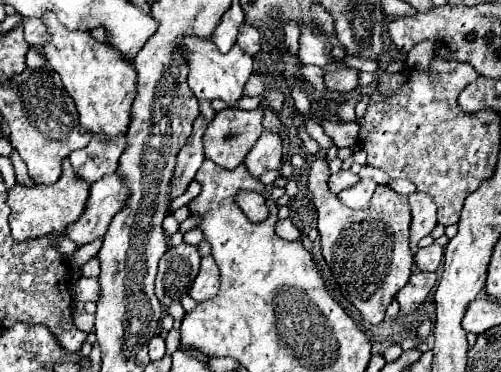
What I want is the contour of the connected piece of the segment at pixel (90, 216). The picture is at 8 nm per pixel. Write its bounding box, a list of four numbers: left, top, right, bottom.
[66,173,128,247]

